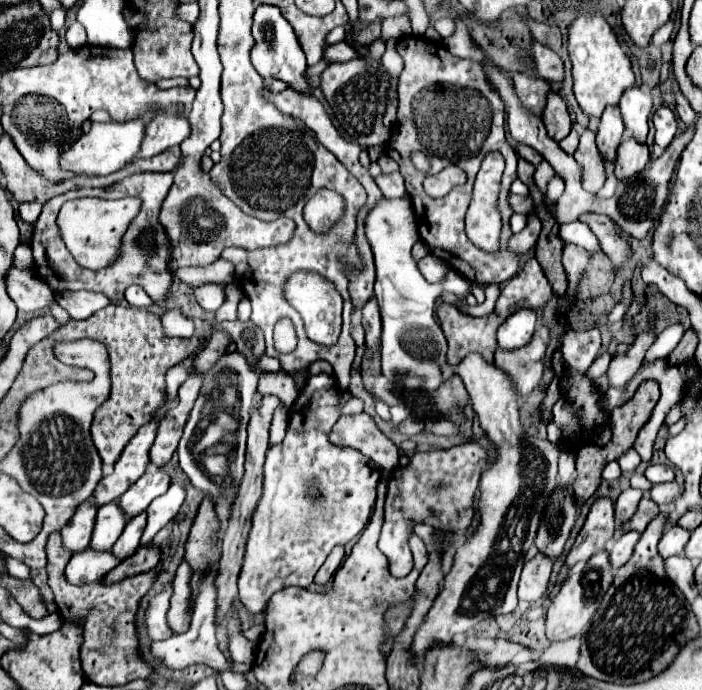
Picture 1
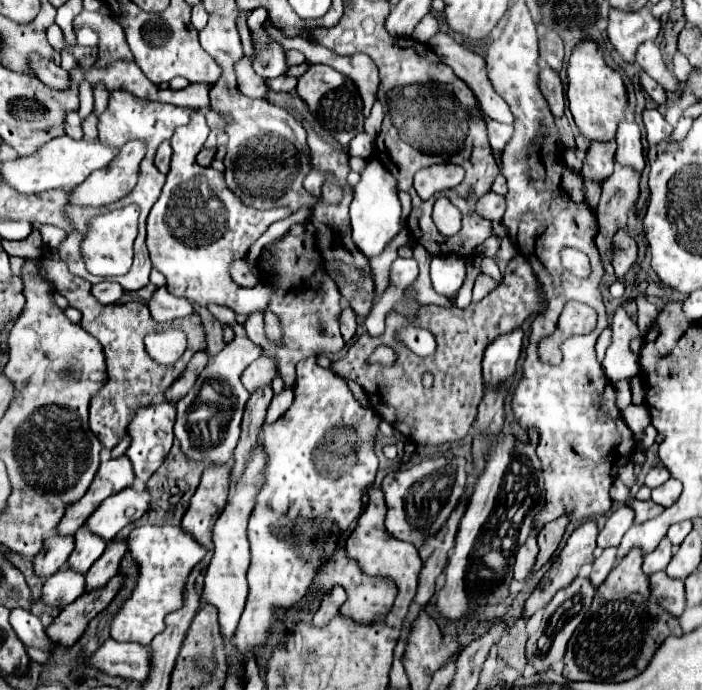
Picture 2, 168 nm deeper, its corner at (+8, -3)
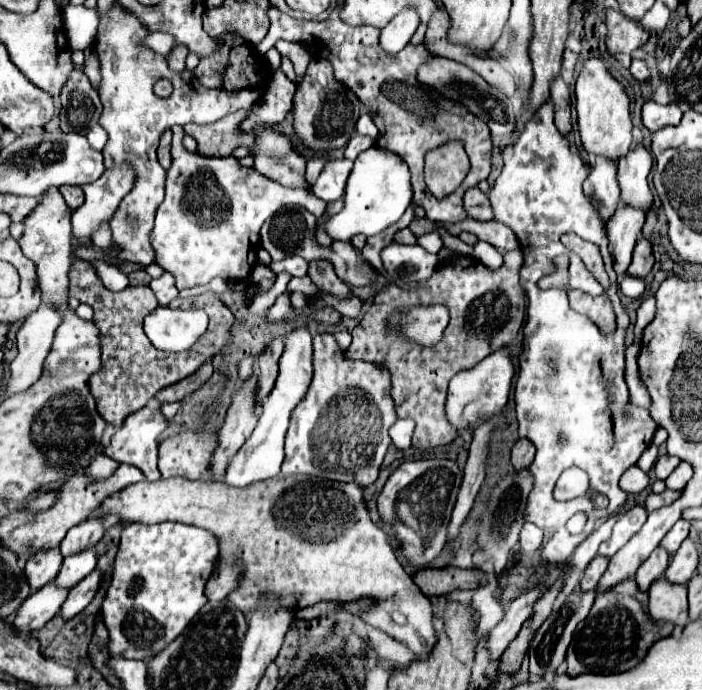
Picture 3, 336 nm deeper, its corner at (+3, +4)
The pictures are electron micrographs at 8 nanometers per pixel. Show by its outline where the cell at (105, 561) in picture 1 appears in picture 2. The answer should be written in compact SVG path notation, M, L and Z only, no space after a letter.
M69 567L63 571L59 569L43 585L43 601L53 609L63 609L83 593L85 593L85 575L79 575Z

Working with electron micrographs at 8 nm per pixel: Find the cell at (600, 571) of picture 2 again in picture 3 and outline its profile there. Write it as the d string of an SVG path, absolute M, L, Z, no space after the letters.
M596 556L596 558L588 564L588 568L584 570L584 576L582 576L582 580L580 580L580 592L588 592L588 590L596 588L598 580L600 580L600 576L604 574L606 568L608 568L608 558Z

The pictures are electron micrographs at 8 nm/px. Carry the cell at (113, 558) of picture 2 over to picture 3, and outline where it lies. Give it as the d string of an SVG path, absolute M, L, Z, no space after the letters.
M94 570L80 584L76 584L76 588L72 588L68 592L68 598L64 600L64 604L60 608L60 616L64 620L74 618L76 614L80 614L90 604L90 600L94 598L94 594L96 594L96 590L100 586L100 578L102 578L102 574L98 570Z

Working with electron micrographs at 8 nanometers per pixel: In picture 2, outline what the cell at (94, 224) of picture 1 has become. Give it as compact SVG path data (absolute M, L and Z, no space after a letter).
M133 203L103 215L97 215L89 221L89 231L85 239L81 241L81 255L85 261L85 267L93 275L125 275L133 261L133 241L137 237L137 213L139 207Z

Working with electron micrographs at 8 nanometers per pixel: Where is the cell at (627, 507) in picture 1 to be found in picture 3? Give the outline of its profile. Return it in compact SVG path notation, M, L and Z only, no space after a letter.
M636 504L634 508L630 508L626 514L622 514L616 520L612 538L600 546L598 554L606 556L606 558L612 558L644 526L644 522L646 522L646 510Z

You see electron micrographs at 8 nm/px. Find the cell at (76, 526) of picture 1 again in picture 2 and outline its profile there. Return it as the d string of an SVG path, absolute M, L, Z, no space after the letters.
M51 535L43 541L43 551L35 557L33 569L37 577L47 579L55 571L59 571L67 563L67 555L71 555L71 547L75 545L73 535Z

